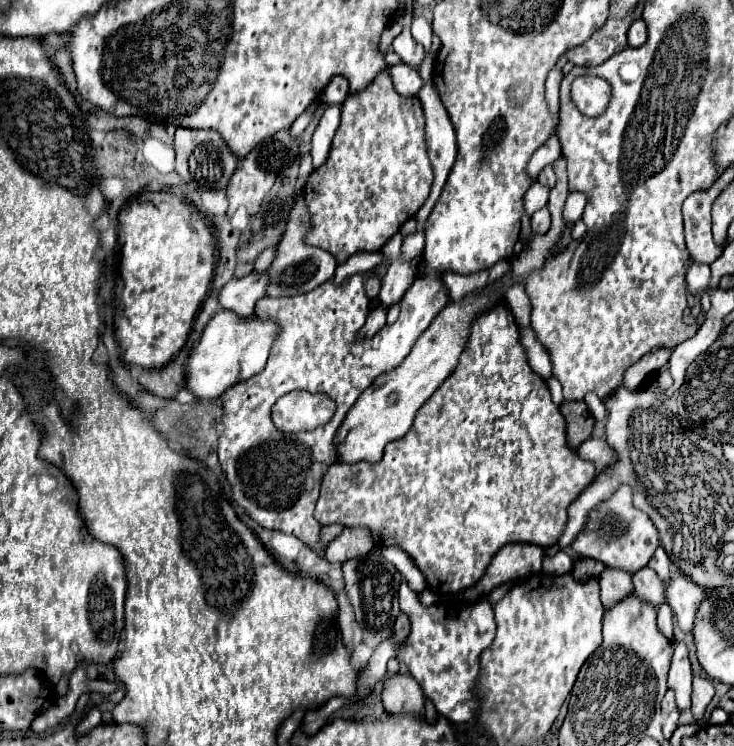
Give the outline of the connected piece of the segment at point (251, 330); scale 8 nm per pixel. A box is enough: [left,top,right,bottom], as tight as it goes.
[186,311,278,401]

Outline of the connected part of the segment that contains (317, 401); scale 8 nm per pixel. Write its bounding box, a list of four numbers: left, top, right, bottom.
[272,390,336,433]

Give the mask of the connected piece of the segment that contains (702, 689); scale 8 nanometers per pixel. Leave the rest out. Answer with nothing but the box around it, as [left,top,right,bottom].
[692,673,714,725]

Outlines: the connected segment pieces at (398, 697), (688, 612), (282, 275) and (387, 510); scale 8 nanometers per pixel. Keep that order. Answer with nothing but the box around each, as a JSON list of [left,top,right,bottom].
[[382,675,424,717],[666,573,706,633],[266,235,336,297],[316,301,596,595]]

